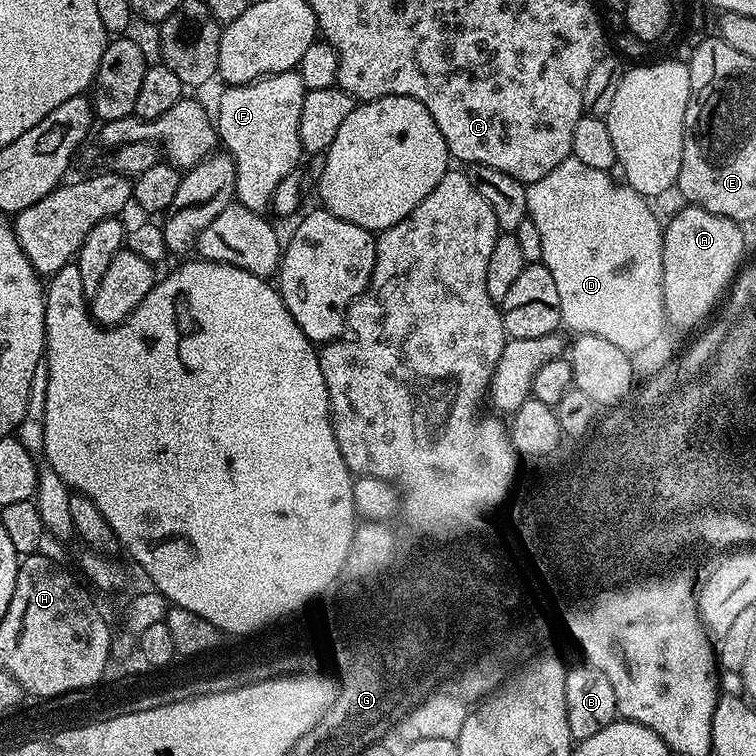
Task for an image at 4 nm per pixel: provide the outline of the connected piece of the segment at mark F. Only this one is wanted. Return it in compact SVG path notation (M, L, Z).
M293 70L264 76L249 84L234 84L223 90L216 112L214 108L214 123L219 143L236 164L235 199L250 210L267 213L278 182L302 164L298 122L302 122L304 83L299 71Z

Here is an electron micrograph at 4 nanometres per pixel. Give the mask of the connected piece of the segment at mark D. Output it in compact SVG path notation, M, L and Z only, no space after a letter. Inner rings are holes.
M574 159L563 160L546 178L538 178L538 182L527 185L528 190L528 219L538 226L538 235L542 238L542 262L550 270L554 283L558 285L558 306L560 307L560 319L563 327L573 328L573 333L598 334L598 338L606 338L606 342L614 342L623 352L637 354L656 335L665 325L666 317L664 315L664 299L662 298L662 242L664 241L664 229L662 220L652 213L652 208L645 197L640 196L626 182L615 180L615 175L594 170L591 166L586 166L582 162Z

